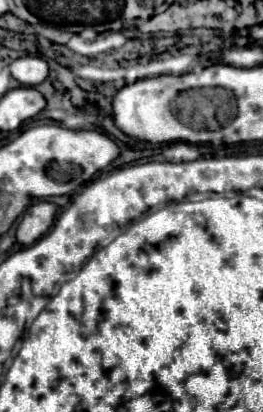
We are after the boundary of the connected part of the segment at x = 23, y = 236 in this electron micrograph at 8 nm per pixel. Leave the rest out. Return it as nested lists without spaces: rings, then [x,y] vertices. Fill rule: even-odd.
[[[44,200],[44,202],[32,204],[18,224],[16,240],[24,246],[32,246],[38,238],[42,238],[50,230],[50,226],[54,224],[56,212],[58,208],[52,202]]]

